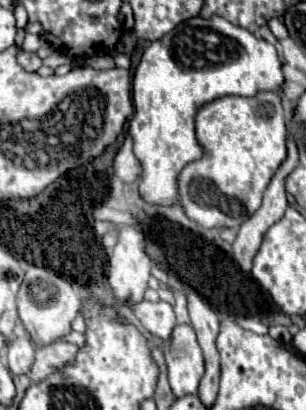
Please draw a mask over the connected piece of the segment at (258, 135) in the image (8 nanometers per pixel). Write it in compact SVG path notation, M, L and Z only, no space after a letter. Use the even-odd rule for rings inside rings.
M261 91L253 97L221 97L203 105L195 117L203 157L183 167L177 177L185 215L205 229L239 227L261 205L263 191L287 157L287 129L281 97Z

